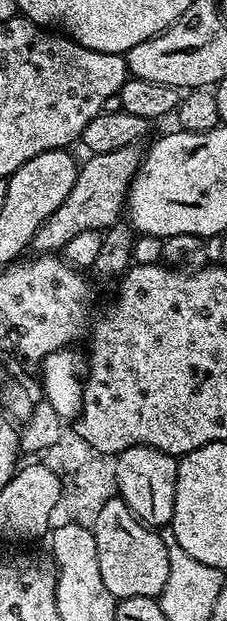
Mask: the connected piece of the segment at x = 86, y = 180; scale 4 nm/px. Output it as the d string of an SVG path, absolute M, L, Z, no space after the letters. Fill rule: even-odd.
M140 145L121 147L118 151L93 153L87 158L89 161L76 170L74 187L66 199L62 199L62 207L42 223L42 227L34 235L31 248L40 255L52 255L62 251L74 235L82 235L82 231L105 230L121 220L126 209L128 189L136 172L140 169L142 149Z

